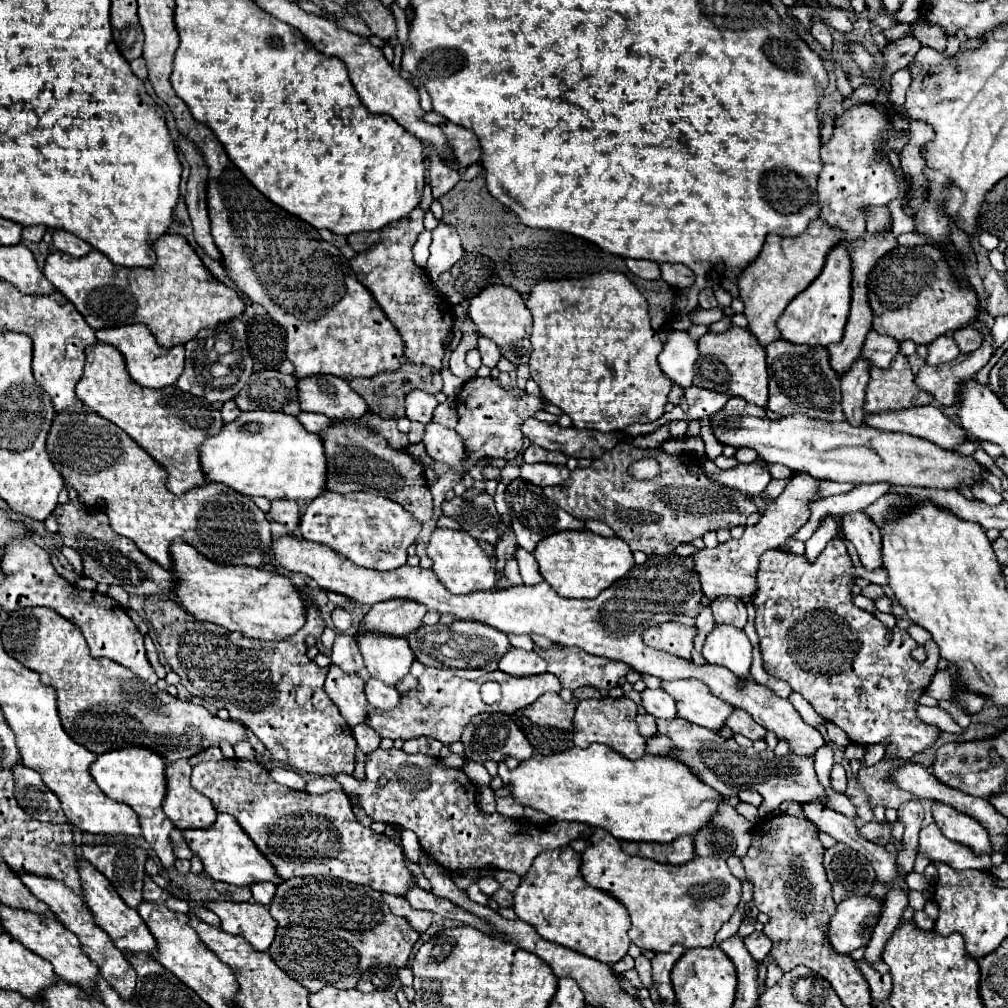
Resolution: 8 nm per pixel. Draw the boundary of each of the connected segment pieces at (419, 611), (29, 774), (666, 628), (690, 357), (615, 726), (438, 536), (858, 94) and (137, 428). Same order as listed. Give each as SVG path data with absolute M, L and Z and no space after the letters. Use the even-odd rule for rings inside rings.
M382 602L374 604L370 612L360 622L360 632L376 632L388 636L408 636L412 630L418 630L422 616L426 614L424 606L418 602Z
M26 766L14 768L14 782L16 782L16 800L24 808L24 812L40 822L64 822L66 816L62 812L58 796L42 782L36 770Z
M664 622L664 624L644 630L642 640L646 646L676 654L682 660L690 660L690 654L694 650L692 640L694 640L696 632L698 632L696 626L682 626L682 624L674 624L674 622Z
M686 330L670 332L664 350L658 356L660 370L682 388L692 386L694 364L698 358L696 342L686 334Z
M624 696L582 700L578 702L574 714L574 744L580 748L588 748L592 742L600 742L630 760L636 760L646 754L646 740L640 736L634 718L636 718L636 704Z
M436 528L432 532L432 536L430 536L430 542L428 542L428 556L434 562L432 572L438 576L438 580L452 594L468 594L468 592L474 592L474 590L488 590L488 588L492 588L496 584L492 562L480 550L476 540L464 530Z
M862 84L860 88L856 88L856 90L852 92L850 98L844 100L842 106L844 106L844 108L850 108L850 106L854 106L854 104L858 104L858 102L874 102L876 96L878 96L878 88L876 88L874 84Z
M102 342L88 346L84 376L76 386L76 394L92 412L120 426L170 472L168 490L172 494L184 496L188 490L208 484L200 468L200 446L206 438L216 436L224 428L224 422L220 410L204 398L180 392L176 386L154 390L136 384L126 370L124 356L114 346Z

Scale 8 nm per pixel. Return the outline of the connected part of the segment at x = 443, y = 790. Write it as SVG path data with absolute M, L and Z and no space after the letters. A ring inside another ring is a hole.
M378 748L366 756L366 778L356 780L350 774L338 774L336 782L342 784L346 794L356 794L360 798L360 806L364 812L376 820L386 824L396 824L416 832L420 846L430 854L440 866L448 872L464 872L464 870L482 870L482 868L496 868L496 870L512 870L518 876L524 876L532 866L532 860L544 852L568 846L572 840L592 836L594 828L580 822L554 822L552 826L540 828L526 820L512 820L498 812L486 814L480 810L476 802L476 786L468 780L462 770L454 770L444 766L438 758L426 754L406 754L402 748ZM380 778L386 778L386 786L380 786Z

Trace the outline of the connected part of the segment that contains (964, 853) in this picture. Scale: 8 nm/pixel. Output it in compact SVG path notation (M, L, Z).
M928 824L920 830L918 854L926 856L932 862L944 862L954 870L992 870L990 858L972 858L970 850L964 850L964 846L956 846L956 842L948 842L944 834L940 834L940 828L936 824Z

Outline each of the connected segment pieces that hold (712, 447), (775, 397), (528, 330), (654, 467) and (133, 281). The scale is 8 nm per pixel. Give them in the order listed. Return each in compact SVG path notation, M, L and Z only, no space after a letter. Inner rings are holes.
M700 418L701 423L700 436L702 436L702 440L704 440L704 444L706 444L706 458L710 458L710 460L714 460L714 458L718 458L720 454L722 454L722 444L714 438L714 434L712 434L712 430L708 428L708 418Z
M774 340L766 346L768 354L768 374L770 374L770 398L766 408L780 416L806 414L808 418L818 418L826 422L842 422L842 390L840 376L830 364L828 348L824 346L808 346L808 344L792 344Z
M488 286L484 294L478 294L470 300L468 316L476 324L478 332L490 338L502 352L502 356L514 364L526 364L530 358L530 334L532 334L532 316L526 308L522 296L508 286Z
M642 458L632 464L632 472L630 476L636 478L636 480L650 480L654 478L656 474L660 474L660 464L656 458Z
M164 234L154 246L158 256L154 268L122 268L98 250L82 258L52 252L46 260L44 276L78 308L94 330L142 322L166 348L186 344L202 328L212 328L244 314L246 302L236 290L210 274L184 236Z

